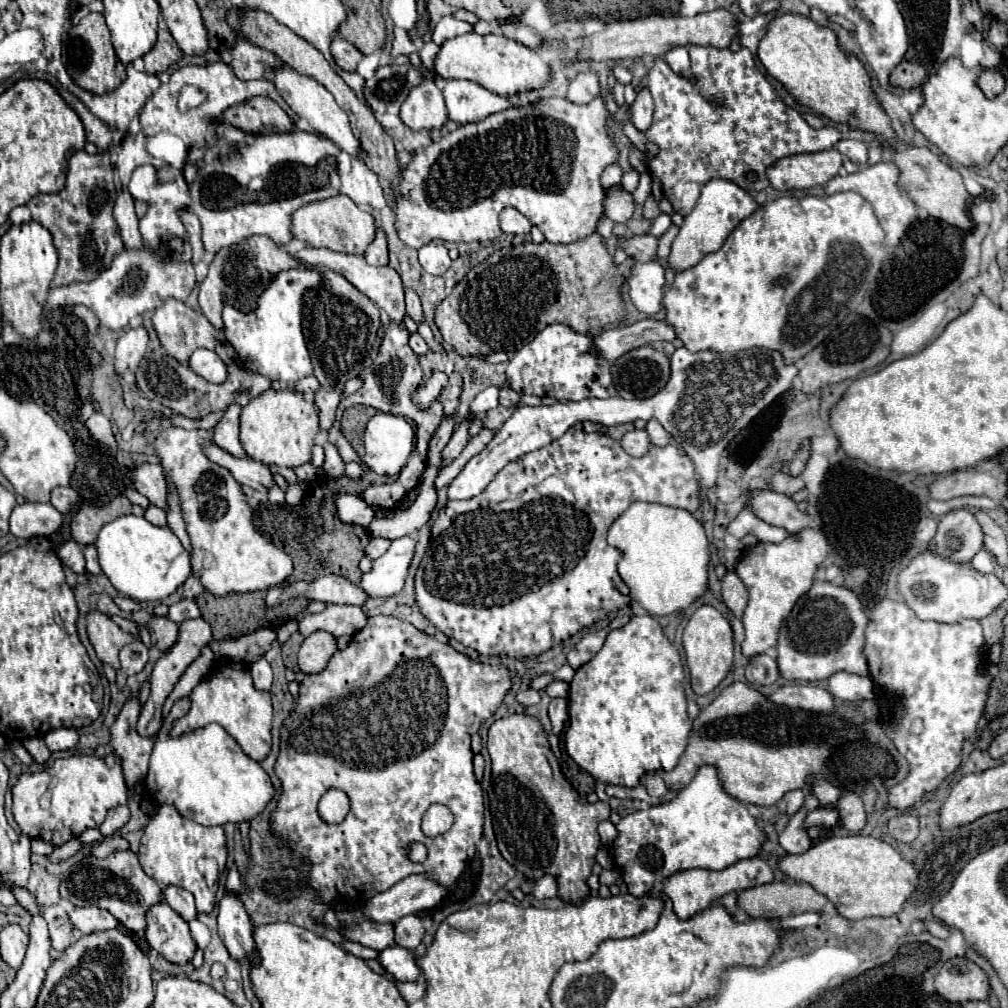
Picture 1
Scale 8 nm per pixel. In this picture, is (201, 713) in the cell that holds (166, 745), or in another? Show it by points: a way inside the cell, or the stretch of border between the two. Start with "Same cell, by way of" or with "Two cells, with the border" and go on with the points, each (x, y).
Two cells, with the border (189, 698), (190, 709), (187, 715), (174, 722), (171, 731), (173, 737), (182, 737), (187, 733), (195, 732), (197, 729), (213, 723), (217, 725)

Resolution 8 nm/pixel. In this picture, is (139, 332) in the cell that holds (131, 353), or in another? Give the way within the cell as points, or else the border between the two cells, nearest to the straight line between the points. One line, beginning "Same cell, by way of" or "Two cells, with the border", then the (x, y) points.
Same cell, by way of (134, 341)

